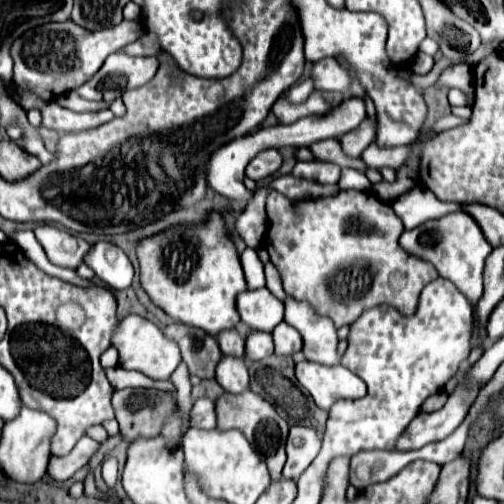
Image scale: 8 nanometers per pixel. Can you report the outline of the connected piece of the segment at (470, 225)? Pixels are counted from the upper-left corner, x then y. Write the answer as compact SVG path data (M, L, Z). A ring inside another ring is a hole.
M451 212L435 220L427 220L425 224L405 230L399 238L399 244L405 252L431 262L439 276L451 280L469 300L471 304L477 304L477 300L483 294L483 270L485 270L485 258L491 254L491 244L485 240L485 234L481 232L479 224L473 220L467 212Z

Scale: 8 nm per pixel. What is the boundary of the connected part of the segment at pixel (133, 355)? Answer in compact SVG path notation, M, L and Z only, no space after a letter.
M131 314L117 324L117 330L113 332L113 338L111 338L111 346L115 346L119 352L121 368L139 370L153 380L169 380L169 376L181 362L181 350L177 342L171 342L171 338L167 338L157 324L137 314Z

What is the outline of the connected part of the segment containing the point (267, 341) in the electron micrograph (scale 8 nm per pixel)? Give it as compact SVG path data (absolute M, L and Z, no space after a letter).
M251 332L245 340L245 356L249 360L261 360L271 356L273 350L273 336L267 332Z

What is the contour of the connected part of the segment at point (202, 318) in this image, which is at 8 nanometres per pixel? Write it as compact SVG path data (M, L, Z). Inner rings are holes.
M213 214L207 224L171 228L153 238L145 238L137 244L137 256L139 256L143 290L175 322L181 322L181 324L193 326L193 328L201 328L211 336L217 336L221 330L231 330L241 322L241 318L237 314L237 294L247 290L247 282L243 276L243 268L241 268L237 250L225 232L221 216Z

